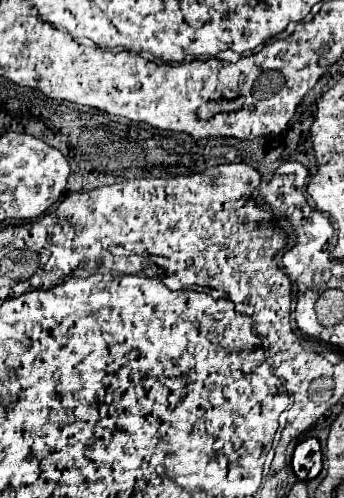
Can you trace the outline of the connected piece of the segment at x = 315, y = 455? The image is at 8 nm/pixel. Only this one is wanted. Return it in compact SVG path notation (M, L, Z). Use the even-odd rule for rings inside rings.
M310 437L296 445L294 457L292 457L292 469L298 479L308 481L314 479L322 471L322 451L318 439Z

